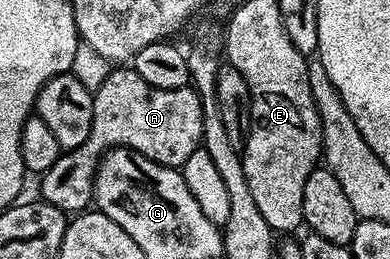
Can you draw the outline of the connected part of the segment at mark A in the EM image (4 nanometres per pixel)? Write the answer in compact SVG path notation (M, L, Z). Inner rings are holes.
M114 68L110 74L96 87L93 91L94 95L94 128L93 133L96 138L102 142L107 142L107 147L110 148L125 148L127 150L135 150L137 154L142 154L145 158L151 158L157 162L159 166L169 166L171 168L181 168L188 160L188 156L192 156L192 152L199 149L202 142L202 100L198 96L198 91L191 88L189 85L184 85L179 90L158 90L155 86L149 84L134 73L130 68Z

